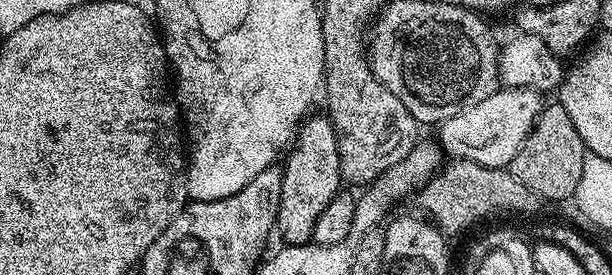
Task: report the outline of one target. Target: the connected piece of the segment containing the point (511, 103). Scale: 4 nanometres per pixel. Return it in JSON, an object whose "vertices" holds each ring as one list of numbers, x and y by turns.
{"vertices":[[503,87,485,97,485,101,477,101,477,105,438,124,437,142,452,160,468,159,486,167,510,168,517,149,521,149,525,137,529,137,544,106,545,99,540,92,528,87]]}

